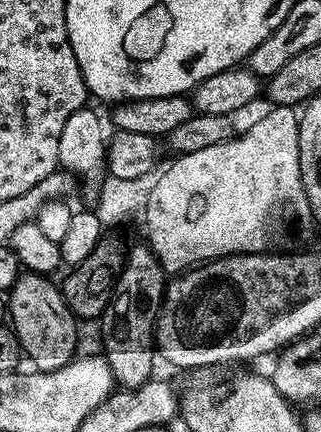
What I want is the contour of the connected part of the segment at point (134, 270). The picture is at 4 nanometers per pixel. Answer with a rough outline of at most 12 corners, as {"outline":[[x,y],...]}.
{"outline":[[128,248],[99,319],[120,388],[154,374],[166,270]]}

